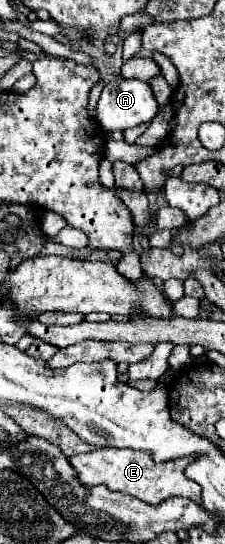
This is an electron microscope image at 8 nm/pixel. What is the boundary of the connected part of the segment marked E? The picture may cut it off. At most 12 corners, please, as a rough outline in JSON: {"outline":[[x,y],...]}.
{"outline":[[96,449],[70,459],[86,487],[106,485],[150,505],[186,497],[186,459],[154,463],[148,451]]}

